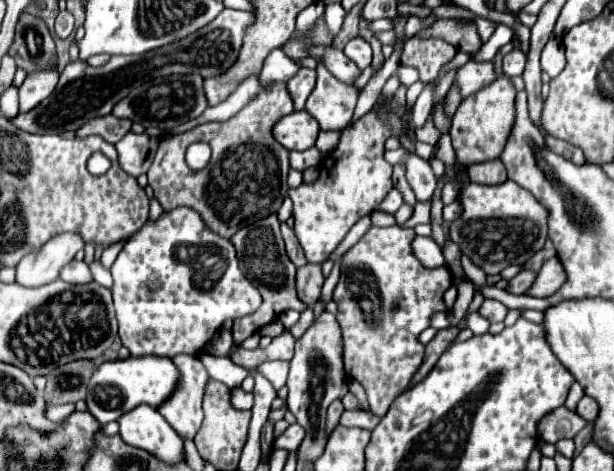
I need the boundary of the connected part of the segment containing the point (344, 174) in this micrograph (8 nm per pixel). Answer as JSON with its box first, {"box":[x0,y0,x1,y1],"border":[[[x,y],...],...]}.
{"box":[289,98,405,264],"border":[[[383,98],[383,106],[379,110],[371,110],[351,128],[343,130],[333,154],[323,156],[315,182],[289,190],[295,218],[293,230],[311,264],[325,262],[347,236],[351,226],[361,216],[371,214],[371,210],[393,189],[393,166],[384,158],[385,140],[399,134],[405,134],[405,128],[395,114],[395,100]]]}

